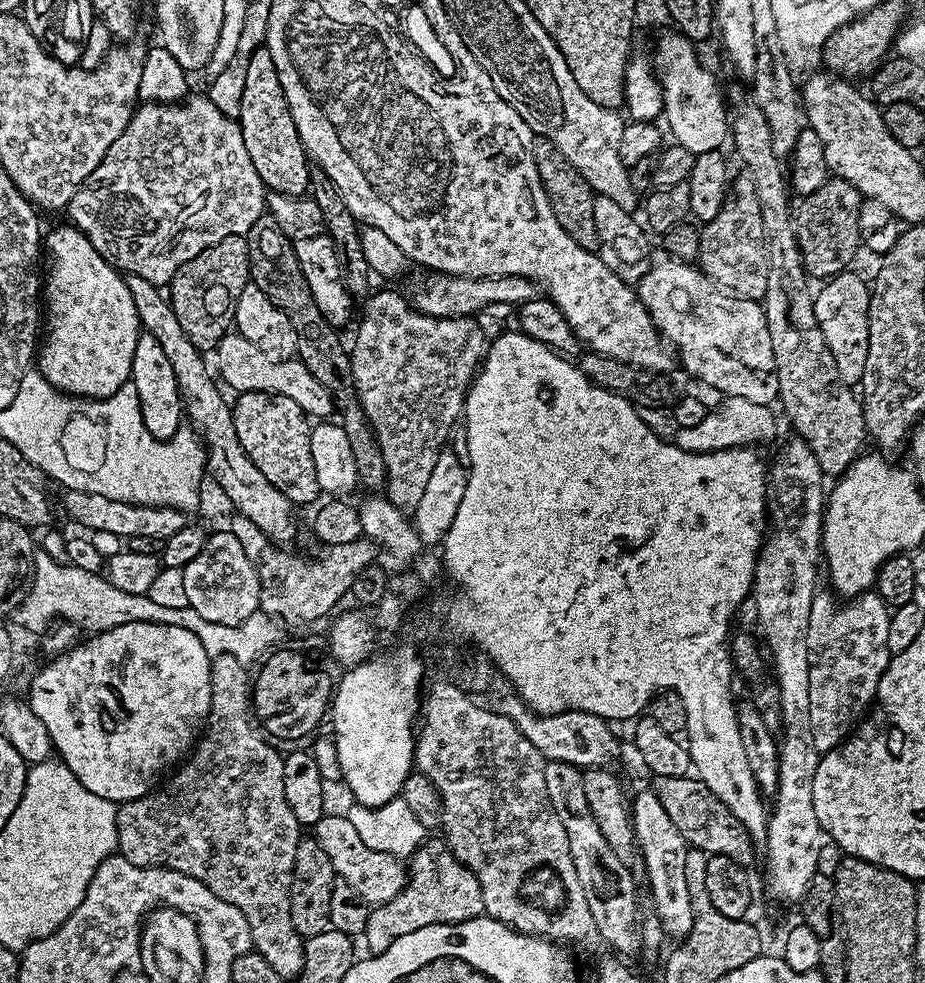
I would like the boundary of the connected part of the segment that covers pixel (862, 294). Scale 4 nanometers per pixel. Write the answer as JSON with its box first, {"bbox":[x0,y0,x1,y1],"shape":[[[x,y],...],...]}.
{"bbox":[813,270,870,386],"shape":[[[845,270],[831,277],[819,285],[813,302],[814,315],[817,318],[818,327],[826,338],[827,346],[834,354],[835,365],[838,366],[840,379],[846,385],[856,386],[864,379],[866,370],[866,354],[870,351],[870,322],[868,311],[870,310],[870,284],[863,280],[853,270]]]}

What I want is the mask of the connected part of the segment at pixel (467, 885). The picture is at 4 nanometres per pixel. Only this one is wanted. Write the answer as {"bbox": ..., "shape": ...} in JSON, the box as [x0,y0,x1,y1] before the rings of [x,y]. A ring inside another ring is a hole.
{"bbox":[362,839,485,956],"shape":[[[425,839],[412,853],[407,873],[408,883],[404,889],[390,898],[390,902],[377,904],[368,913],[362,940],[368,943],[367,951],[371,955],[377,956],[390,950],[392,943],[402,934],[414,934],[414,930],[422,930],[422,926],[457,924],[485,915],[482,886],[478,884],[478,878],[448,851],[443,839]]]}

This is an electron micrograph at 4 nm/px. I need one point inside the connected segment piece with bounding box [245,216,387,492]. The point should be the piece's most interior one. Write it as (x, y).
(274, 268)

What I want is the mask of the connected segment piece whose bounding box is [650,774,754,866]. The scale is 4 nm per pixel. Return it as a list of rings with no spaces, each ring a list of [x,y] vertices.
[[[695,775],[687,776],[657,776],[651,781],[651,791],[656,793],[658,802],[670,814],[674,826],[682,834],[682,838],[694,848],[700,848],[709,856],[729,856],[734,862],[748,866],[751,865],[752,847],[754,841],[749,836],[730,810],[708,787]]]

